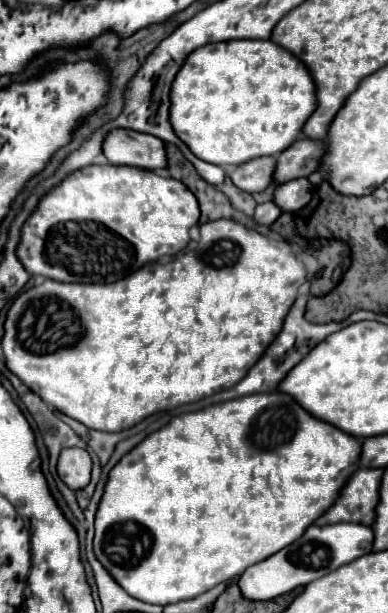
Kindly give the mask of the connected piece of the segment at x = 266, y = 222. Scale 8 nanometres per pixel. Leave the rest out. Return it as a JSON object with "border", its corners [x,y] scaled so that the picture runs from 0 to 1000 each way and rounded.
{"border":[[[683,330],[683,333],[668,333],[657,339],[657,349],[652,349],[652,359],[662,365],[678,365],[678,369],[698,369],[714,356],[719,356],[724,343],[704,333],[704,330]]]}

